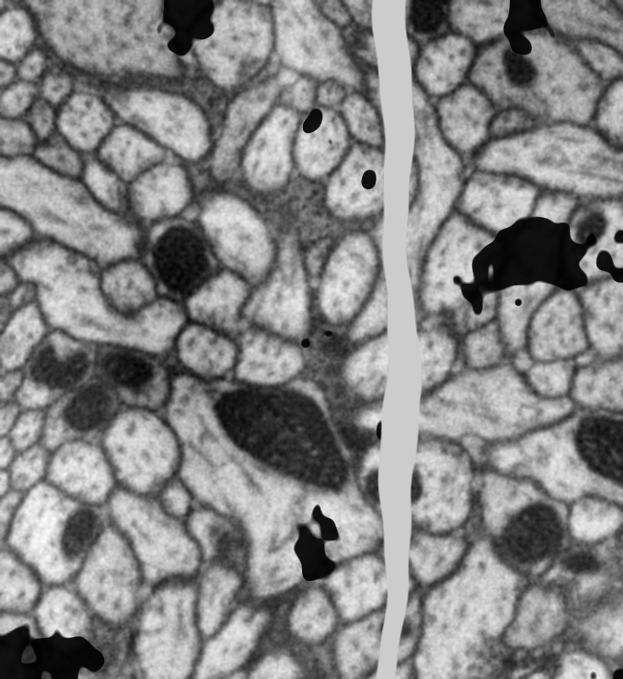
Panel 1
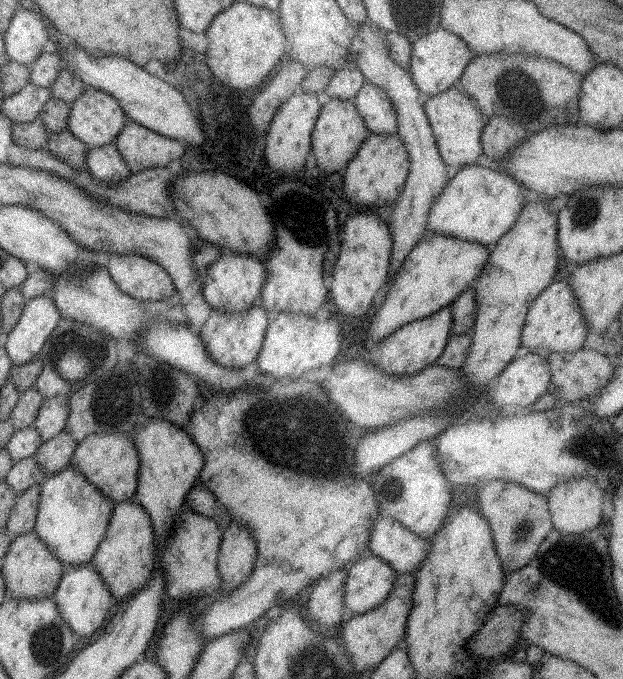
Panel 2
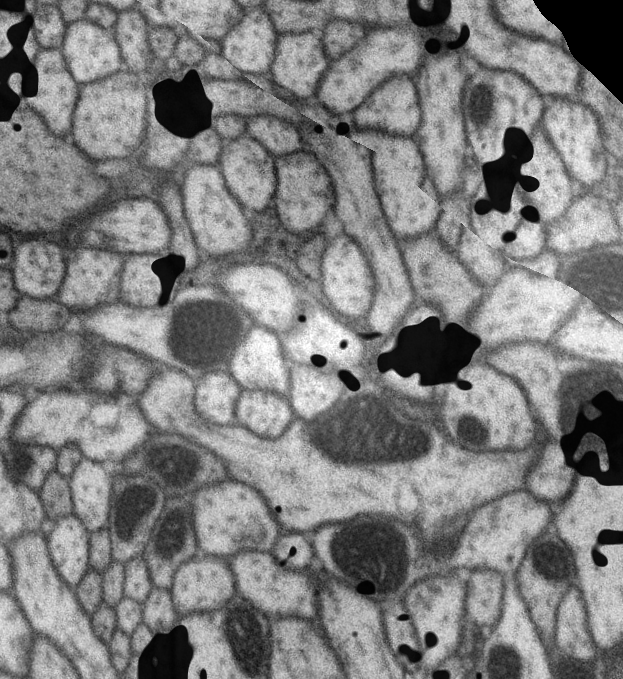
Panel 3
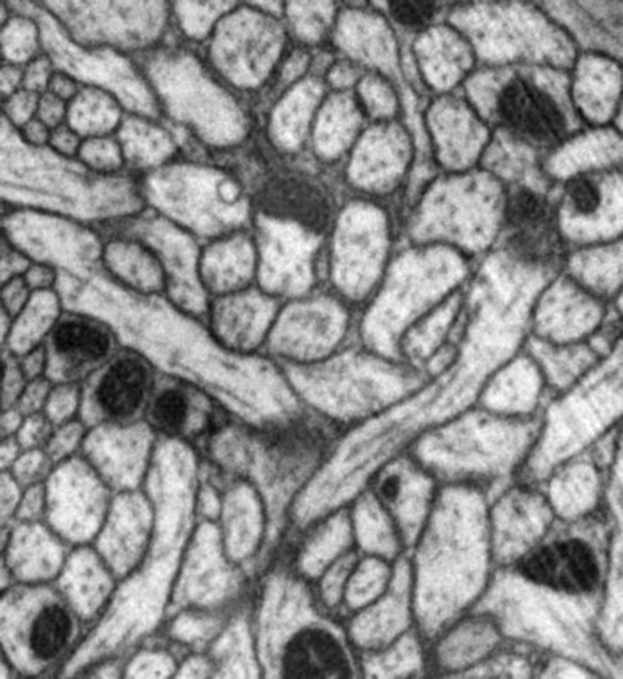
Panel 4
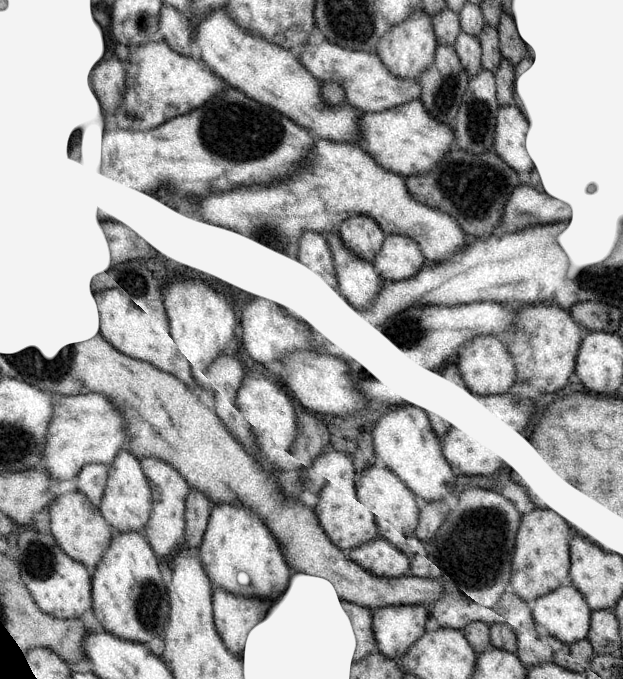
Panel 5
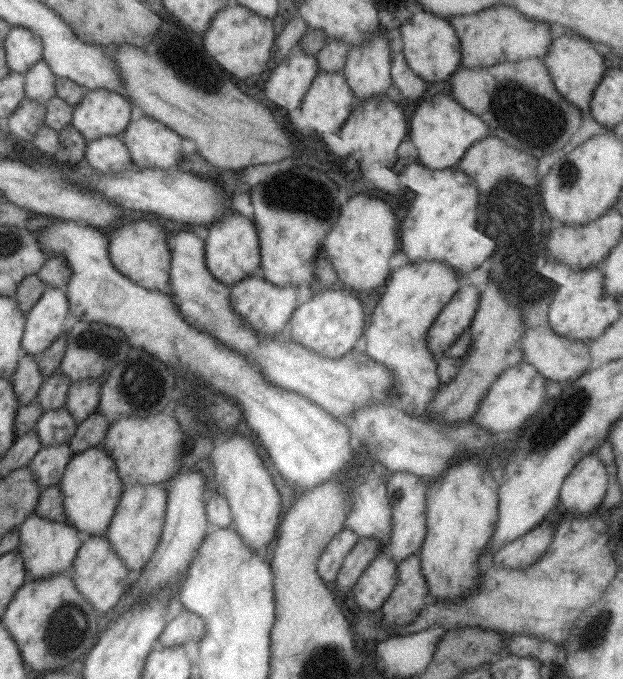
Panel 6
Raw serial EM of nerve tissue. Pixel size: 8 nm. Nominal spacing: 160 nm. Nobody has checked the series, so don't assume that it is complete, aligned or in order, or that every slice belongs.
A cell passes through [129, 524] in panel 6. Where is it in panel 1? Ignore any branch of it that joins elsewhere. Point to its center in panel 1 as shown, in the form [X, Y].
[109, 583]

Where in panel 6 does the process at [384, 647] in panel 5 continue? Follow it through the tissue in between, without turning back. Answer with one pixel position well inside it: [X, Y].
[434, 49]

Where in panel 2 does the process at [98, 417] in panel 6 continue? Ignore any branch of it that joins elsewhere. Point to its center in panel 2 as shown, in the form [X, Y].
[54, 456]

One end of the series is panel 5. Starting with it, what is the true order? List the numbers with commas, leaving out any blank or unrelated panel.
5, 3, 1, 2, 4, 6

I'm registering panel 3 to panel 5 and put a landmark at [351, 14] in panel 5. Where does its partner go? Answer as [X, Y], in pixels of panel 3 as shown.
[248, 645]

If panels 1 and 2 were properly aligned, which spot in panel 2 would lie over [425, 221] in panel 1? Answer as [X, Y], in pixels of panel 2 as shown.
[416, 221]

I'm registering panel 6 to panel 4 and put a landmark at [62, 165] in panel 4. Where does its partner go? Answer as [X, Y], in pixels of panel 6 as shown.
[73, 172]

